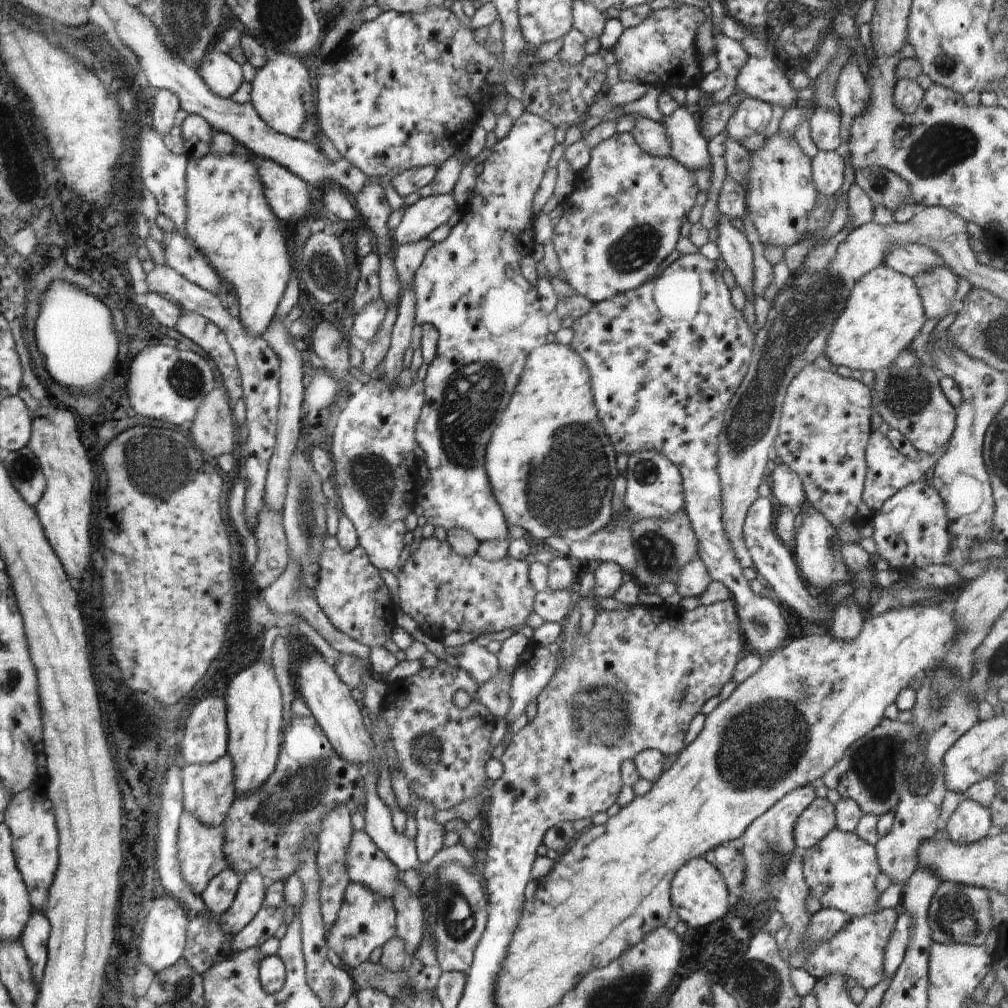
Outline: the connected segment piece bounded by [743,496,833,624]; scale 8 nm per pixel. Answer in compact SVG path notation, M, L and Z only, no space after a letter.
M759 496L748 509L743 524L743 539L752 557L754 570L765 584L772 586L774 598L778 602L786 602L789 608L810 622L830 624L833 618L832 609L829 610L826 606L818 603L818 600L804 586L804 580L799 574L797 563L792 560L792 554L778 540L779 536L774 528L776 516L772 512L774 512L772 500Z

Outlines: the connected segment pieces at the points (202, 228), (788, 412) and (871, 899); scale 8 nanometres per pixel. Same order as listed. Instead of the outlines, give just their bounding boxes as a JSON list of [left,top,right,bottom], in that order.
[[185,152,292,337],[773,364,872,529],[803,828,881,918]]

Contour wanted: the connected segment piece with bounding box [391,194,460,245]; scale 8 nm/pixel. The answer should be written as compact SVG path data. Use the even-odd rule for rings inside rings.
M452 194L421 197L404 211L400 224L392 230L396 244L405 245L425 239L441 224L451 223L454 212L460 212Z

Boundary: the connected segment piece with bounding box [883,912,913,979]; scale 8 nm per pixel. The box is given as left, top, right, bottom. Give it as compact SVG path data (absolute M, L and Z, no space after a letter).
M910 913L897 916L894 932L886 945L883 958L883 975L891 979L902 964L909 943L913 920Z

